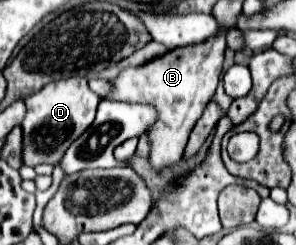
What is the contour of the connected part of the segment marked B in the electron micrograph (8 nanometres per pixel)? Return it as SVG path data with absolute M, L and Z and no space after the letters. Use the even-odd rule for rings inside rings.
M212 37L210 41L198 45L176 47L166 55L150 59L142 65L126 67L118 73L116 79L110 79L112 91L108 99L146 103L158 111L158 119L148 129L150 165L154 169L172 167L182 159L194 123L200 119L204 107L212 101L216 93L222 75L224 51L226 51L226 41L222 41L222 37Z

